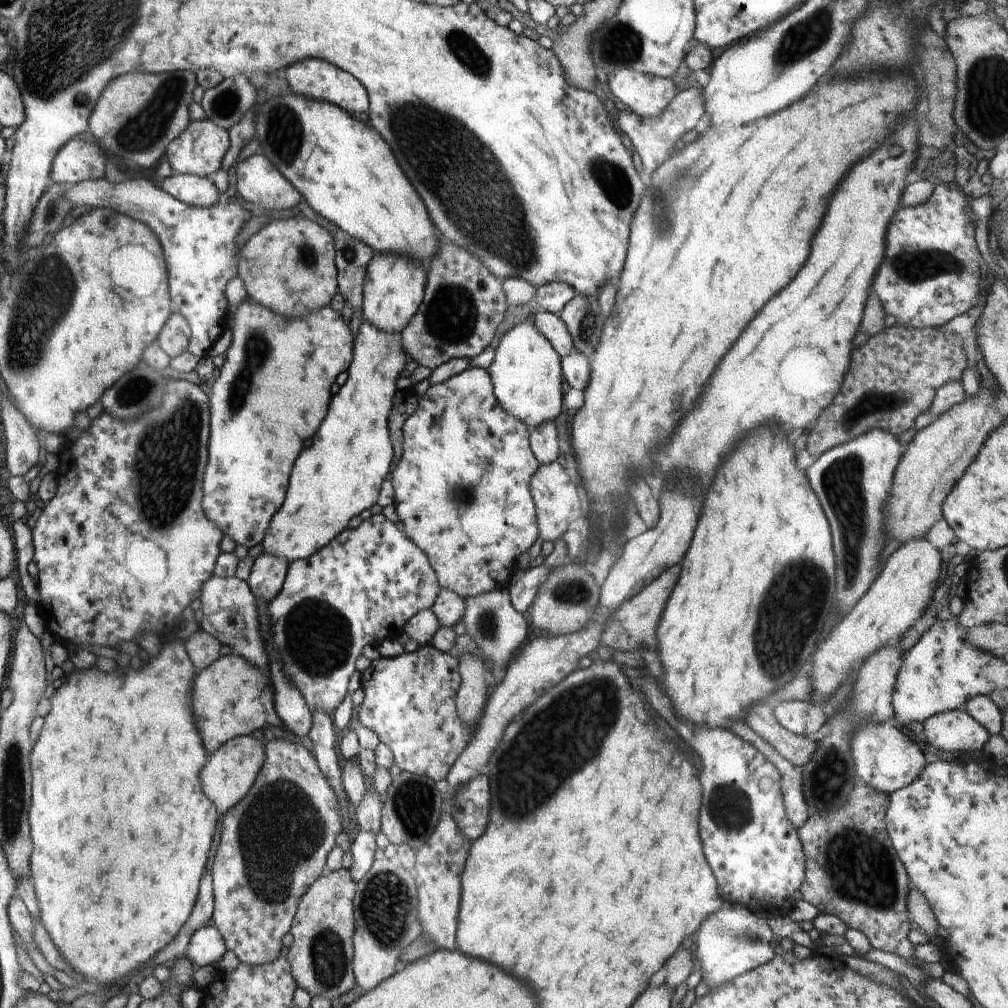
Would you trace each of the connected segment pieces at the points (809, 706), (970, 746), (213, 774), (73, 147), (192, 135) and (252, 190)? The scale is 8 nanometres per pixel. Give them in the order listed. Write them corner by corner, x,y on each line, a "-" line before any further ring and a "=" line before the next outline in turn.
782,701
774,705
774,716
786,730
807,737
821,731
828,722
829,712
820,704
802,701
=
953,710
932,715
923,722
925,740
942,752
985,750
989,732
966,711
=
253,735
237,736
227,740
207,758
204,768
200,770
200,782
204,794
212,800
219,816
222,817
248,794
265,761
264,745
265,738
262,740
=
73,137
56,156
53,183
67,187
82,181
102,179
104,164
106,158
96,144
=
207,118
190,121
190,124
167,146
165,152
174,173
188,173
201,177
212,177
221,168
223,156
230,146
229,134
=
258,151
236,166
235,187
248,202
258,204
265,213
270,210
288,210
303,196
284,175

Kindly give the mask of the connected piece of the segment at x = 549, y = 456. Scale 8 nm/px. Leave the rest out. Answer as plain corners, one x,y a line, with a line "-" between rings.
554,421
532,427
529,431
529,445
536,460
543,465
559,460
558,433

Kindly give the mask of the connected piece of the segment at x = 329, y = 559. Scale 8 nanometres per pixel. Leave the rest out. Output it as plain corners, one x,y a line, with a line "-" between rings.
372,515
367,520
354,529
344,529
333,541
330,541
317,553
311,554
308,558
298,559
289,564
284,584
281,591
269,602
267,613
271,624
271,641
275,649
279,652
279,657
283,660
282,670
285,670
287,679
302,693
306,704
311,712
314,709
326,711
328,714
334,712
338,705
344,700
348,688
350,676
356,670
356,658
363,654
364,647
377,646
384,640
403,640
405,638
406,623
417,613
424,609
430,609
435,603
440,586
437,581
433,566
429,563
429,558
418,548
396,525
384,517
384,515

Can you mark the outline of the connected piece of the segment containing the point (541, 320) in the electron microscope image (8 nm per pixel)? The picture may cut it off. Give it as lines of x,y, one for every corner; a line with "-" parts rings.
539,310
534,315
534,324
561,357
575,352
572,337
559,315

